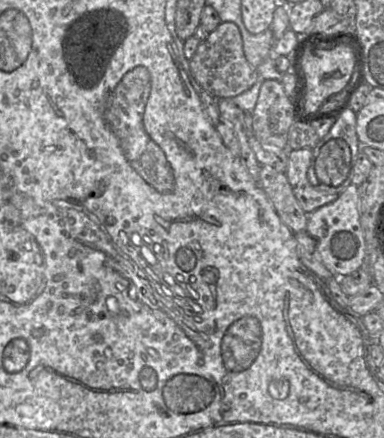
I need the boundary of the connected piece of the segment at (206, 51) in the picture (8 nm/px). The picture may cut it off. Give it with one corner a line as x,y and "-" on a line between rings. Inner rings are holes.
222,22
208,37
202,41
189,60
190,73
200,87
211,96
233,98
249,90
260,78
254,67
247,61
242,36
237,25

